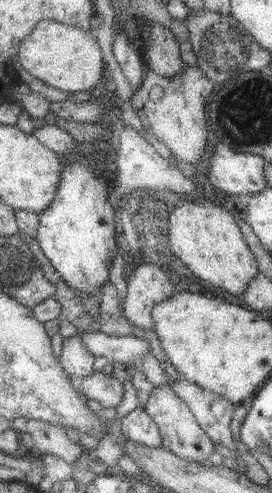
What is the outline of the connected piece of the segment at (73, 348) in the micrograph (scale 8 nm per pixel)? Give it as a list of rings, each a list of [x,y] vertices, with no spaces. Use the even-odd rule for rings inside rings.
[[[75,335],[64,339],[59,361],[71,377],[79,381],[91,375],[95,371],[93,370],[94,359],[95,356],[83,345],[81,336]]]

